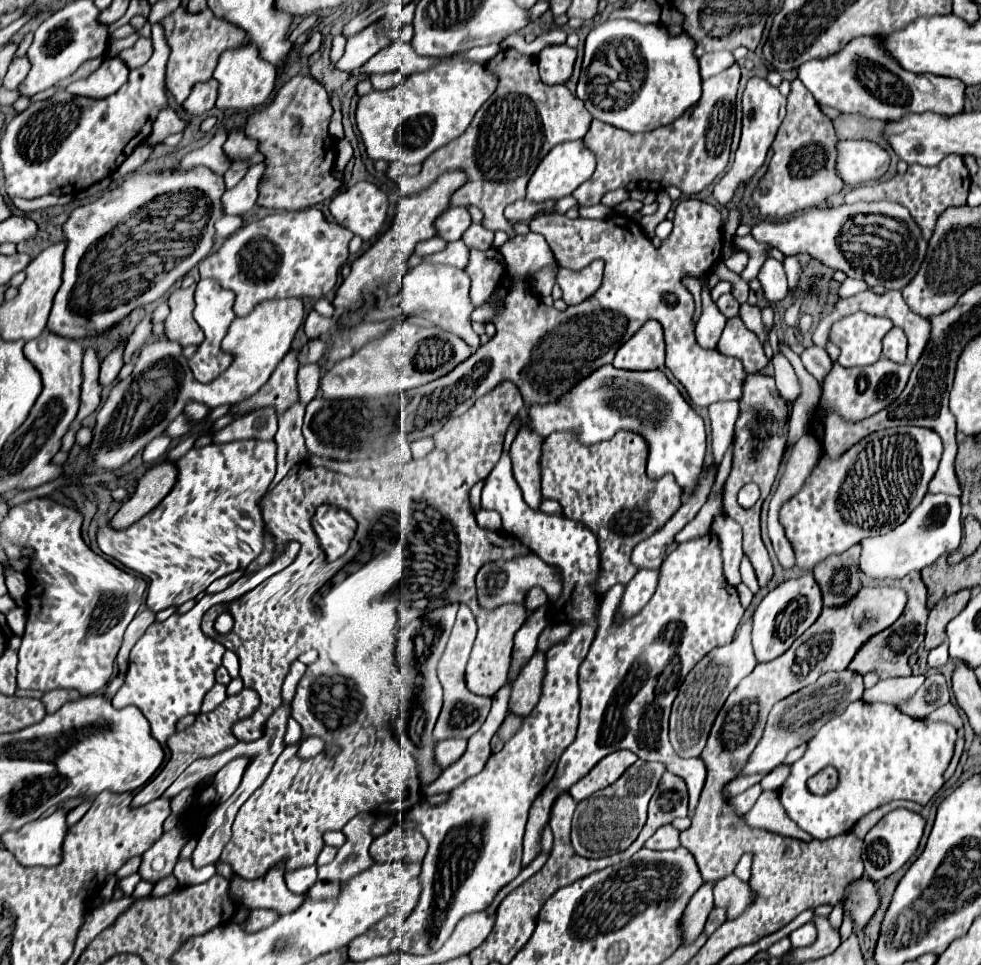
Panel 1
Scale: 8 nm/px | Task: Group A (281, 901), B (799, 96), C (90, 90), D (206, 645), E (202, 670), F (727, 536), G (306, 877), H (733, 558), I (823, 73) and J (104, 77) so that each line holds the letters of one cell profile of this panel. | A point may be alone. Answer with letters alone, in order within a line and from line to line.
A
B
C J
D E
F H
G
I

